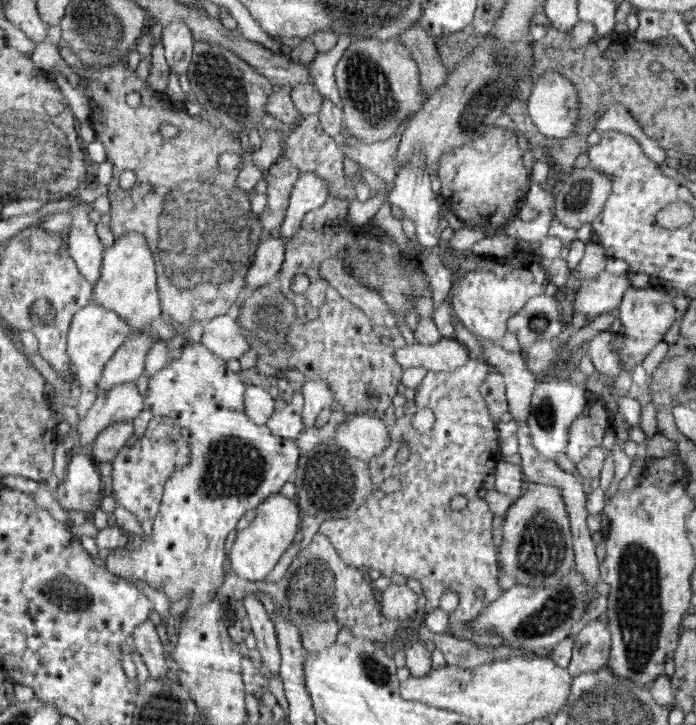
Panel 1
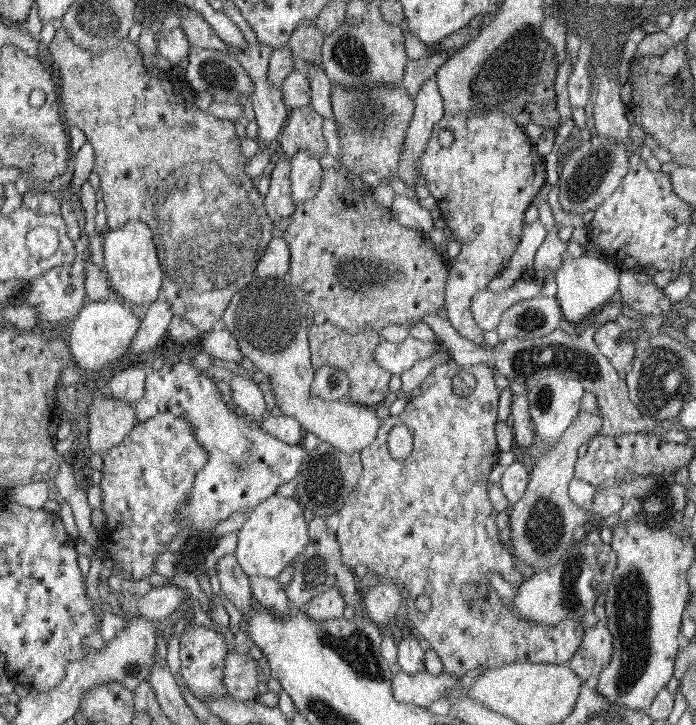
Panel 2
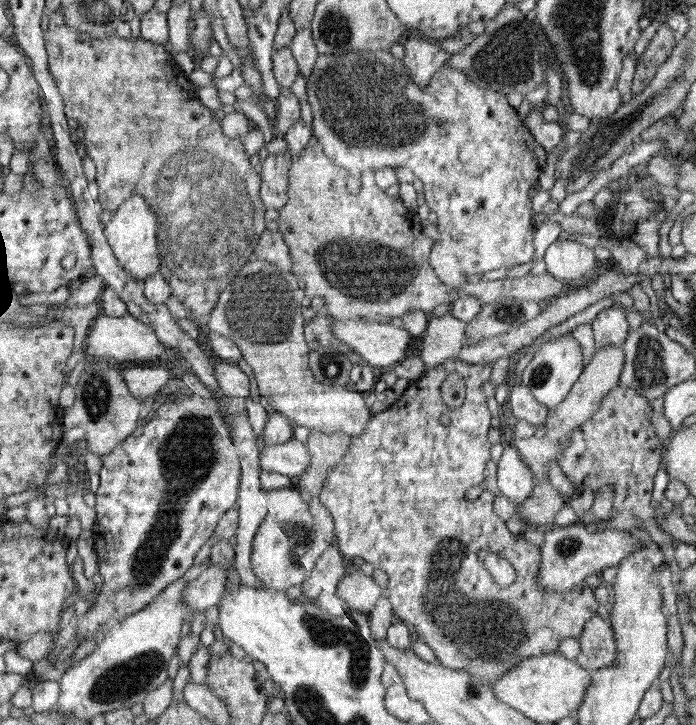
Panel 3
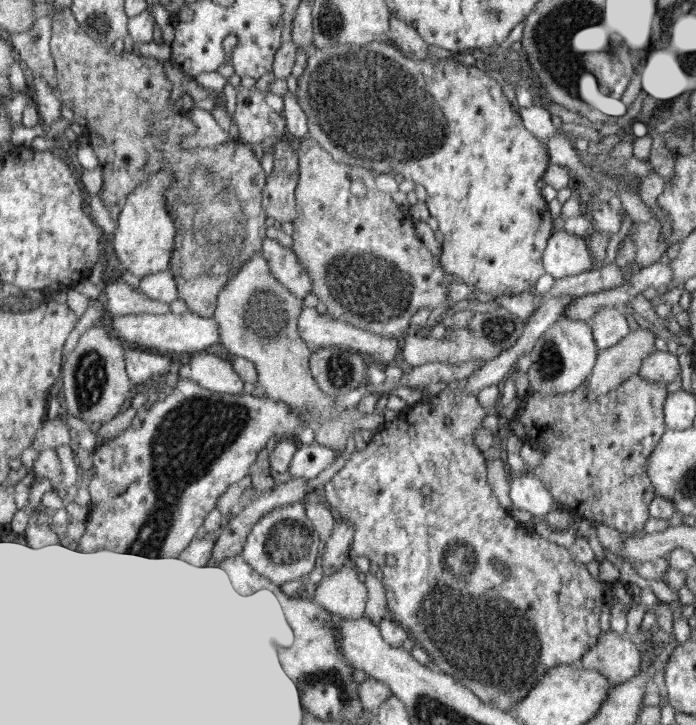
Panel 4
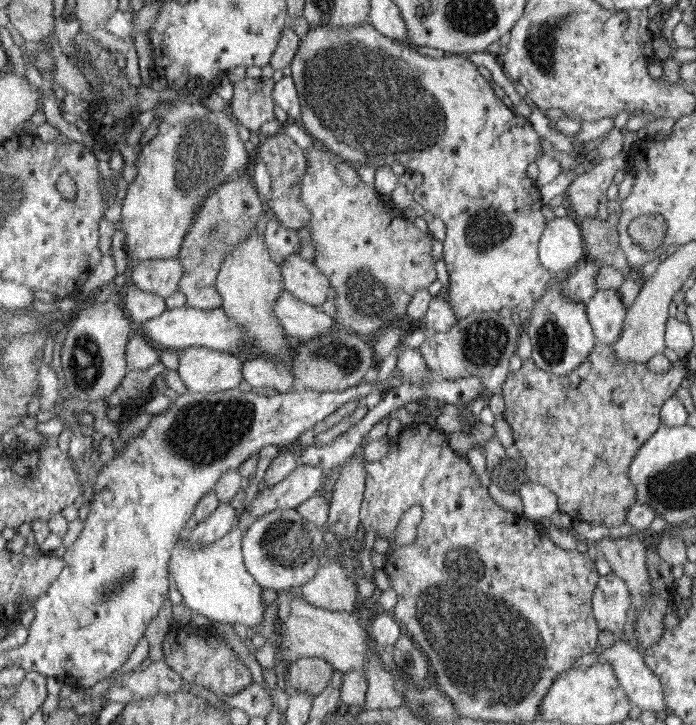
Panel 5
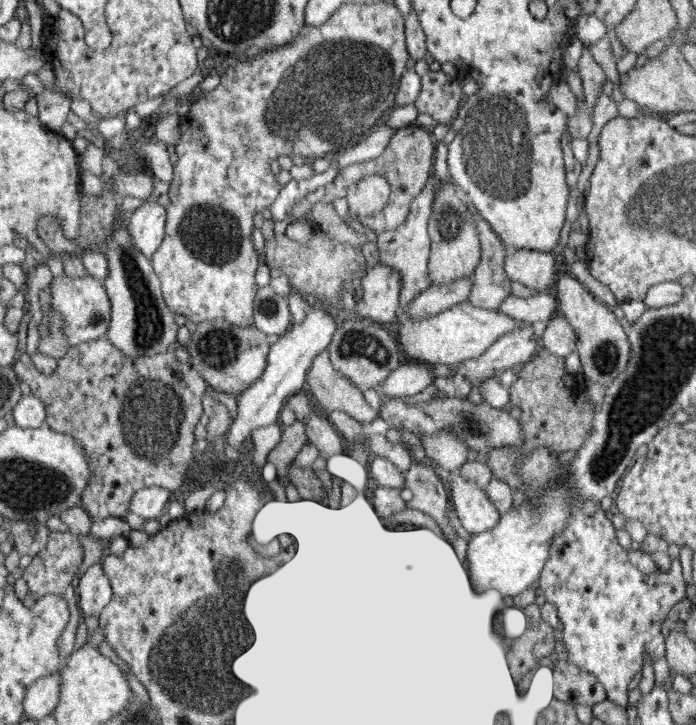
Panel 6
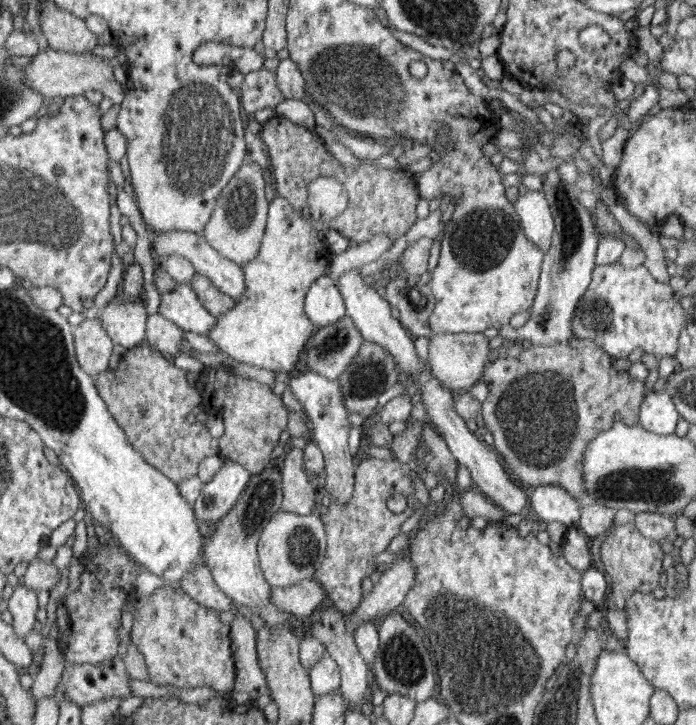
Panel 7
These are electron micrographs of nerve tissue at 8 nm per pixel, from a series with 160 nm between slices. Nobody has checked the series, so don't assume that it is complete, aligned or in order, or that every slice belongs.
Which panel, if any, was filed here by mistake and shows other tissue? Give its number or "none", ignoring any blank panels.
none

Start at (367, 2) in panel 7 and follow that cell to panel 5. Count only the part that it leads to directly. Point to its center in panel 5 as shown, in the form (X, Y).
(386, 16)

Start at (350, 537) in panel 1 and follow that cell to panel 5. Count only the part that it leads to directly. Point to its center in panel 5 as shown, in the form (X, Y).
(501, 612)

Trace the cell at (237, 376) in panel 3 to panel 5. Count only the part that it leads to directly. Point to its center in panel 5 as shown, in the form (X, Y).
(202, 369)

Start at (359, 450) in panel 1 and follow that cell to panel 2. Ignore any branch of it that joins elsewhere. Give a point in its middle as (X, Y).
(272, 319)

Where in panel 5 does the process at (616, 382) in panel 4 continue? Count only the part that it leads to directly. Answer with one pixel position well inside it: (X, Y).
(643, 337)

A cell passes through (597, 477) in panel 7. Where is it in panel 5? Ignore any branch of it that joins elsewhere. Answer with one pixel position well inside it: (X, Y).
(683, 472)

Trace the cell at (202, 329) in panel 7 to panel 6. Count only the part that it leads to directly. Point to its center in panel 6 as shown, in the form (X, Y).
(541, 307)

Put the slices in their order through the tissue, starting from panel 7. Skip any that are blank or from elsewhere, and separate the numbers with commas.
7, 6, 5, 4, 3, 2, 1

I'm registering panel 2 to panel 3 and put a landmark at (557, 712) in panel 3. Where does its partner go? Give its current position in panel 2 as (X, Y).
(562, 721)

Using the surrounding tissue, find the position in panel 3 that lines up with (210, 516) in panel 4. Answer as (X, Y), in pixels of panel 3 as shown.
(215, 525)

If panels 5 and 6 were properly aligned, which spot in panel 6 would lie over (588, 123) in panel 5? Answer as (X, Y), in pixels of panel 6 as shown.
(107, 123)

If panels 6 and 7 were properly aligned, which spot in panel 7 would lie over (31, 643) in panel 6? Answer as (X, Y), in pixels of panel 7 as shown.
(664, 643)

